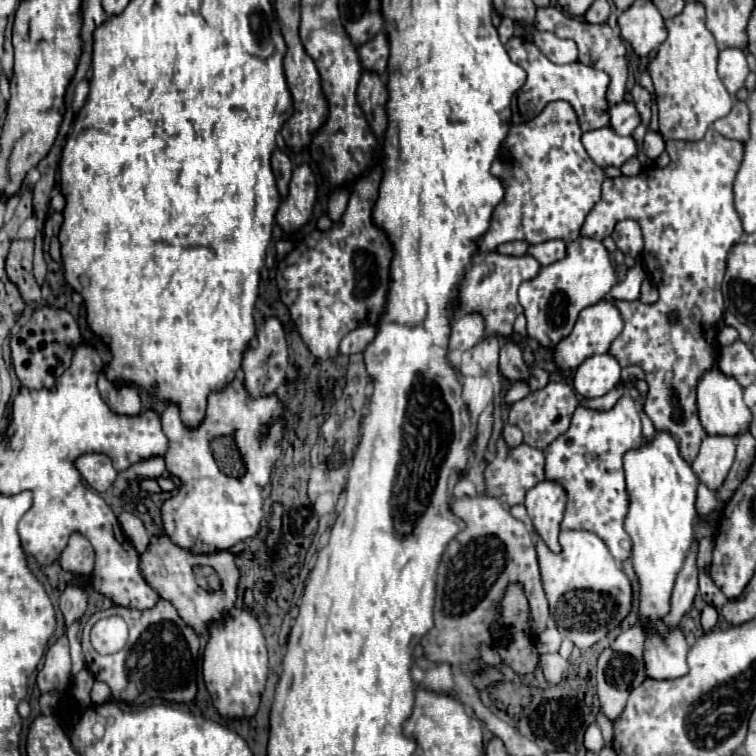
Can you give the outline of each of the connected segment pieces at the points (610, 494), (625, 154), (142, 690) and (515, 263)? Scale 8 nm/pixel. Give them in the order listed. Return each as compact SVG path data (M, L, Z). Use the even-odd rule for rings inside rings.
M624 394L610 410L592 410L580 404L572 416L568 432L544 450L546 480L558 482L568 496L562 530L588 530L598 534L618 562L630 558L632 550L632 540L622 526L628 512L622 456L626 450L632 450L632 446L638 446L640 438L642 424L636 412L636 402Z
M610 126L600 130L590 130L582 138L586 152L600 166L622 166L638 154L638 144L632 136L618 136Z
M160 600L150 610L132 610L122 606L112 606L110 610L96 612L84 626L82 632L82 650L86 658L86 668L94 674L96 680L102 680L110 686L112 698L122 702L144 702L158 698L170 702L190 702L196 696L196 664L198 664L198 634L190 628L178 614L178 610ZM120 614L130 628L128 642L124 650L116 654L98 654L90 644L90 628L96 618L106 618Z
M498 252L480 256L472 270L468 270L468 278L464 278L464 286L460 286L460 310L480 310L488 322L490 334L502 334L512 336L512 326L518 314L524 312L524 308L518 304L518 288L522 282L528 282L536 278L540 272L540 262L526 254L526 256L504 256Z

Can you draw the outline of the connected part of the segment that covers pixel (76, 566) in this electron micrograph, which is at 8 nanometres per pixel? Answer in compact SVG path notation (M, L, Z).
M74 532L60 556L62 568L74 574L90 574L94 570L94 560L96 554L92 544L80 532Z

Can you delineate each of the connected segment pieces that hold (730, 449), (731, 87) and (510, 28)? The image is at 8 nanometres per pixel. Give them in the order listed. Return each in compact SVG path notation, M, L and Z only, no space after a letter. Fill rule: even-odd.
M710 434L702 440L700 452L692 462L692 470L696 470L700 482L704 482L710 490L722 486L734 462L736 442L738 442L736 436L710 436Z
M726 48L718 56L718 76L724 82L730 96L736 96L736 92L744 86L748 76L748 62L746 54L738 48Z
M503 17L500 26L498 26L500 42L506 44L514 36L514 22L510 18Z

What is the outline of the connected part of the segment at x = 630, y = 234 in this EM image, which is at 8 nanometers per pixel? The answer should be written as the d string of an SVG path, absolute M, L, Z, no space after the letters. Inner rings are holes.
M622 220L616 224L612 238L616 242L616 246L624 252L630 254L632 258L636 258L642 252L642 230L634 220Z

